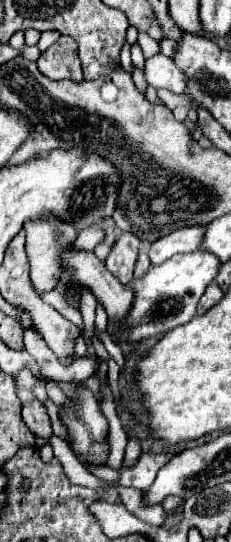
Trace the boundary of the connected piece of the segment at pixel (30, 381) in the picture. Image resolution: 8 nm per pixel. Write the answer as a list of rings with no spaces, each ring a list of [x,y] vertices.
[[[22,369],[22,371],[16,375],[16,385],[20,385],[20,387],[32,389],[36,383],[38,383],[38,379],[36,379],[28,369]]]

